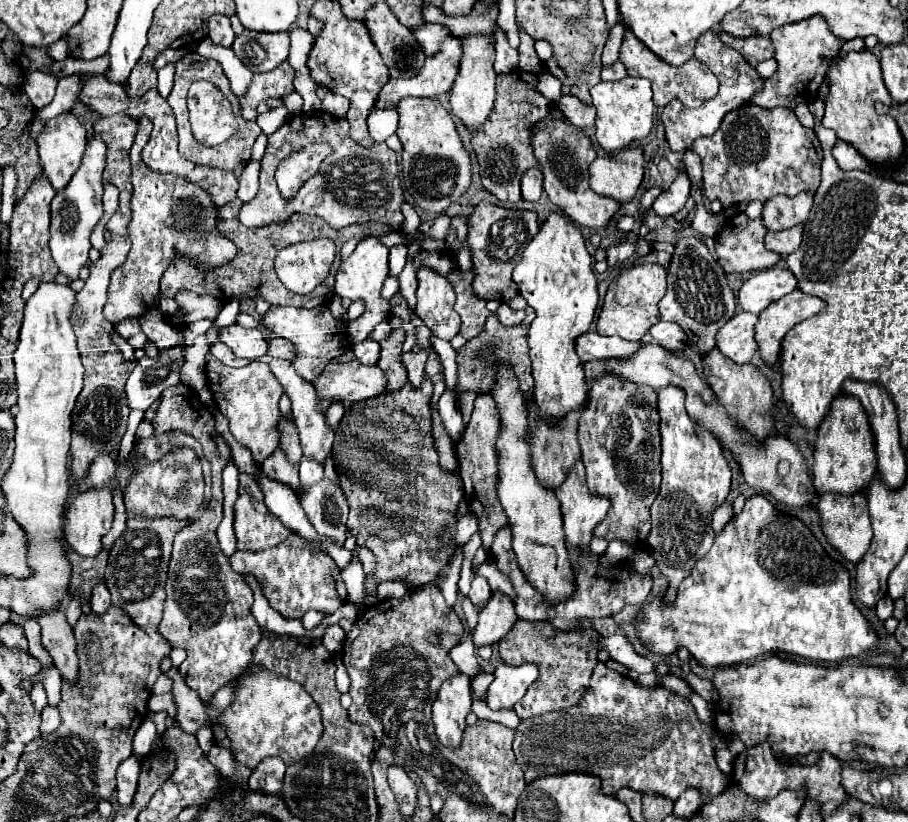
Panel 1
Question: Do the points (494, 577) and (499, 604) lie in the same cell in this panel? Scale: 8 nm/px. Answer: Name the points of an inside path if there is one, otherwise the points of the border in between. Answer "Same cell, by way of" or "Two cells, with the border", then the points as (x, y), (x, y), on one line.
Two cells, with the border (493, 592), (499, 591), (503, 594), (507, 594), (507, 596), (510, 596), (511, 600), (514, 601)

